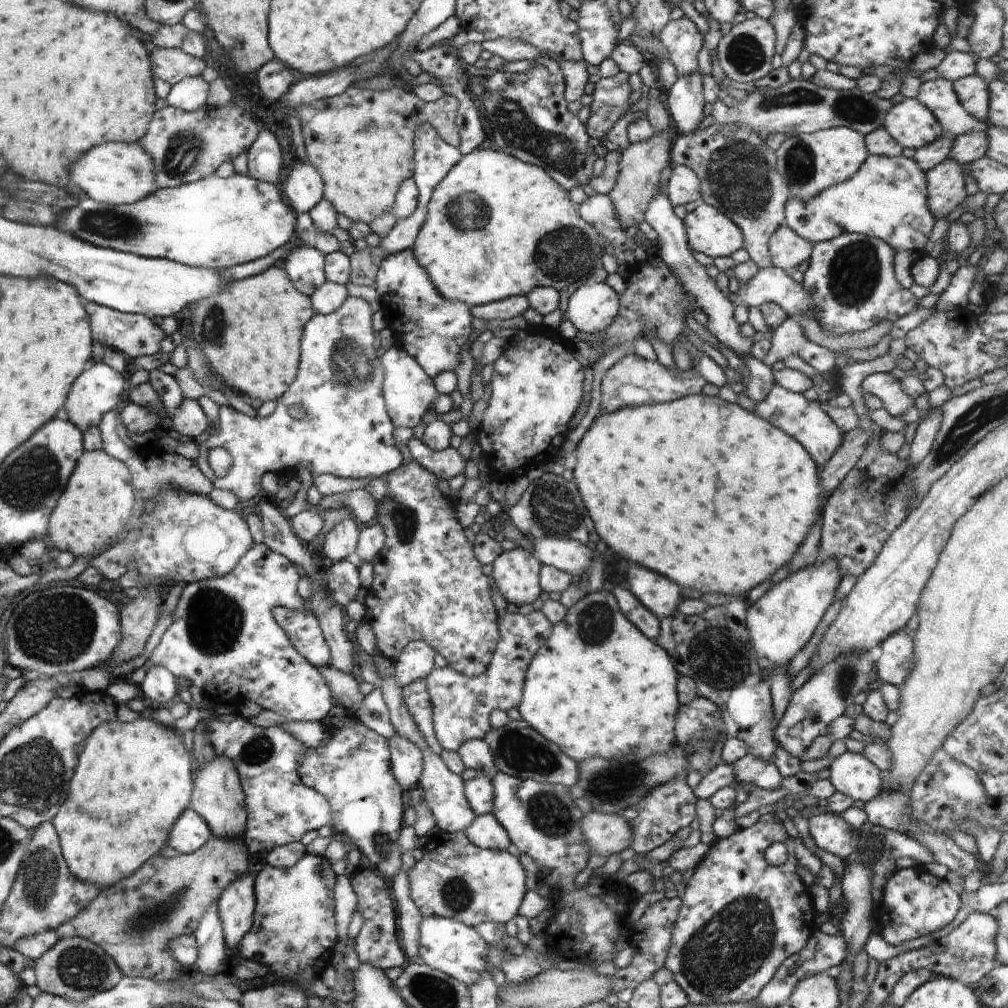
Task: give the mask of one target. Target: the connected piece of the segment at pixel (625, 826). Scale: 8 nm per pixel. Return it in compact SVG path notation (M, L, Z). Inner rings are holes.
M591 811L581 818L580 826L591 854L620 853L631 844L633 830L622 815Z

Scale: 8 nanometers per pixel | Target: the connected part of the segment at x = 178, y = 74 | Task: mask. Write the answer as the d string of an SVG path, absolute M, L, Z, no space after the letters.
M158 47L153 51L153 65L156 76L174 86L184 78L200 77L207 64L202 61L202 58L190 56L181 48Z

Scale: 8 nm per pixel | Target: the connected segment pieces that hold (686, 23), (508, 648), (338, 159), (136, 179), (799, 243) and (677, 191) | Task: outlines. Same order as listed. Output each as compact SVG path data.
M688 17L668 22L657 38L668 49L678 77L689 77L700 72L697 56L704 38Z
M506 610L502 615L498 615L498 620L501 639L498 641L485 673L468 678L447 665L443 668L434 667L425 678L433 710L433 729L443 750L457 751L465 742L483 739L491 728L489 716L492 710L500 709L508 712L519 708L529 664L538 649L548 640L553 627L542 611L533 611L524 616L518 612L512 614Z
M350 85L342 94L322 99L317 103L302 104L296 115L302 121L302 136L306 147L306 160L310 161L322 175L325 202L330 202L338 214L351 221L362 221L370 224L374 218L392 212L398 187L415 171L414 137L422 126L432 127L444 142L459 147L461 136L455 126L455 118L459 110L459 100L453 96L443 95L436 101L424 101L413 92L398 87L392 90L364 90Z
M109 142L80 155L70 166L69 182L88 194L90 200L109 205L127 205L152 195L159 188L153 157L140 143Z
M782 224L770 237L769 253L774 267L788 270L810 258L813 245L796 234L788 225Z
M672 165L672 173L668 178L668 200L671 205L685 205L694 202L701 197L699 191L700 181L696 173L690 168L682 165Z

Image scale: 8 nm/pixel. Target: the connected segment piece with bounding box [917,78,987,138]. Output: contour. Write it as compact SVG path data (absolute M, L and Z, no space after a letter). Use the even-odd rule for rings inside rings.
M933 79L920 85L917 99L936 117L944 132L952 138L978 131L986 132L983 120L974 118L956 96L953 82L948 79Z

